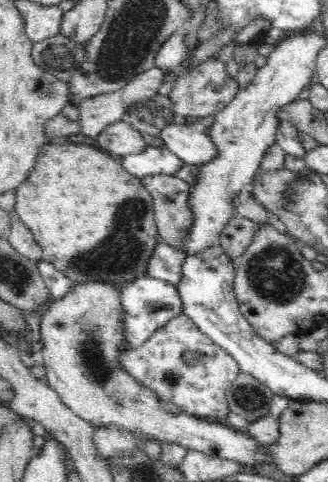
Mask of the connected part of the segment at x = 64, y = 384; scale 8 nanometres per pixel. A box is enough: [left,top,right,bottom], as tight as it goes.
[40,280,272,464]

